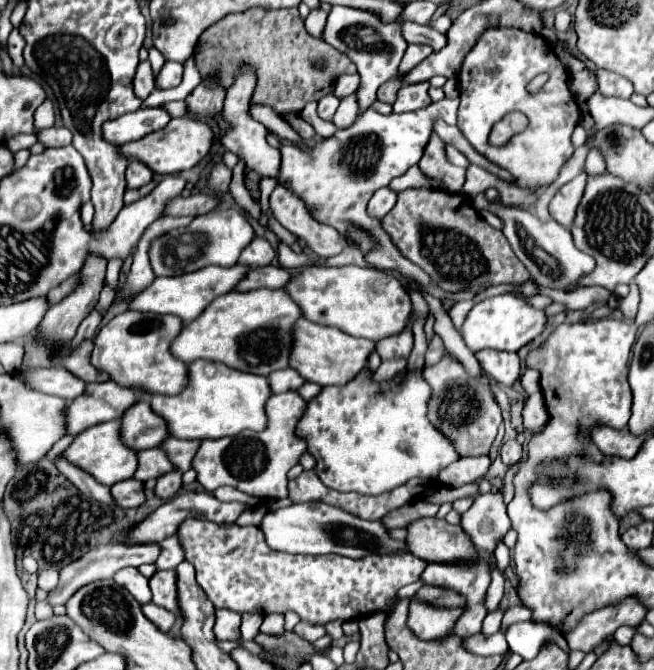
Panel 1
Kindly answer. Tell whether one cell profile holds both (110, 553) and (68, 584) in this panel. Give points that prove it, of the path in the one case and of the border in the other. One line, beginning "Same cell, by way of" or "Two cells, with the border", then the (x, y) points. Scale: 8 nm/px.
Same cell, by way of (90, 572)

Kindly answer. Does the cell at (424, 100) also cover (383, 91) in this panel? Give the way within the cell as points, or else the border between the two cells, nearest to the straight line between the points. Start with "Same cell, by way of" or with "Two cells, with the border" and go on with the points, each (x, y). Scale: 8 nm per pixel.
Two cells, with the border (392, 105), (396, 101), (396, 96), (398, 90), (400, 90), (401, 88), (402, 82)

